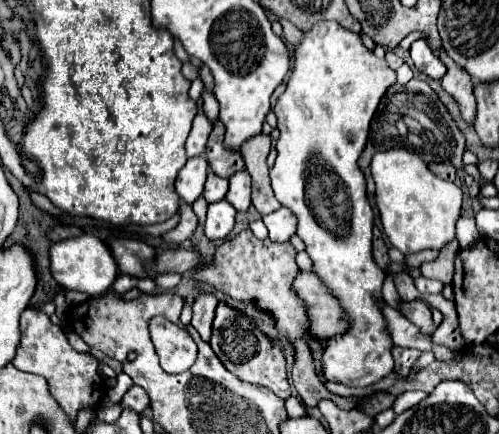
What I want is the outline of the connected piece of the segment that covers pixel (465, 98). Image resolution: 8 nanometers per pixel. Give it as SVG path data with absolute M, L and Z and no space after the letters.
M440 50L440 60L446 64L448 72L442 78L442 88L452 94L452 98L458 102L460 106L460 114L462 118L472 124L474 120L474 108L476 108L476 100L474 100L474 82L470 78L470 74L464 68L458 68L458 64L454 64L454 60L450 60L446 56L444 50Z

